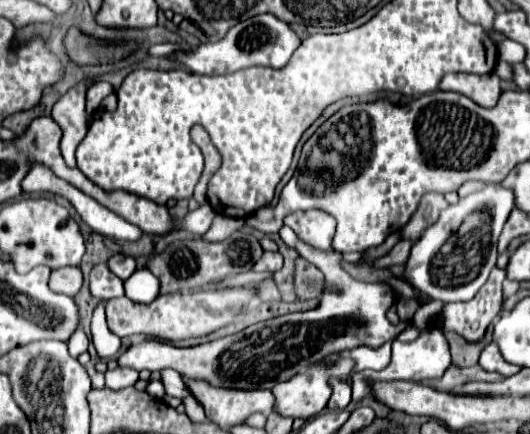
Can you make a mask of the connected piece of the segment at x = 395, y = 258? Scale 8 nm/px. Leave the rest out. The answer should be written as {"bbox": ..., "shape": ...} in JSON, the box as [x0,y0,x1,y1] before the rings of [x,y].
{"bbox":[372,240,414,268],"shape":[[[400,240],[386,256],[378,258],[372,266],[376,266],[376,268],[388,268],[388,266],[394,266],[394,264],[404,264],[408,260],[408,254],[410,254],[412,246],[414,246],[412,240]]]}

